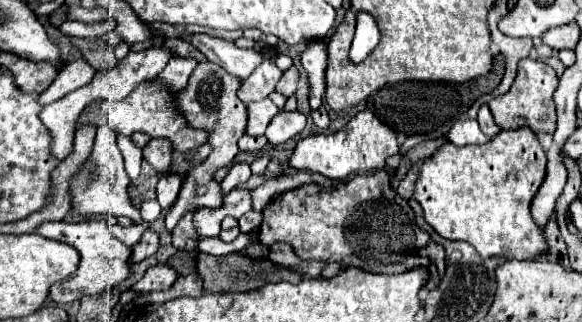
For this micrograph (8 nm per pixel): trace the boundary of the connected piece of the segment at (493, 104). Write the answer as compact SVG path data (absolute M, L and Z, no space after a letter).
M524 58L518 64L518 76L514 80L514 86L504 96L498 96L488 102L496 124L502 130L516 130L516 128L528 126L534 132L554 132L556 110L554 110L552 94L554 94L556 86L558 86L558 76L548 64L544 64L540 60Z

